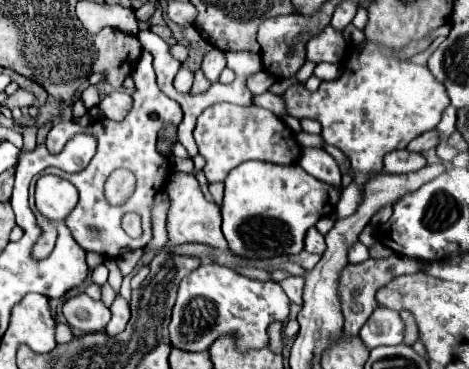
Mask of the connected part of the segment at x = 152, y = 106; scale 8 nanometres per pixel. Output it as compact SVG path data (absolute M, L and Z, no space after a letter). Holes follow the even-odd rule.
M142 51L140 59L136 63L136 69L132 73L132 79L136 83L136 89L132 93L134 103L132 103L132 109L130 109L130 113L126 115L126 119L122 123L110 121L106 117L100 117L100 119L94 119L88 127L82 127L82 125L78 125L74 121L58 121L50 129L50 133L46 137L46 147L53 154L62 151L66 141L69 141L72 135L76 135L80 131L94 131L94 135L98 137L100 149L98 149L98 155L94 155L94 159L90 161L90 167L86 167L80 173L64 173L60 169L48 167L48 169L45 169L32 179L29 187L29 205L36 216L40 229L42 229L42 234L34 245L34 249L32 249L32 259L36 259L36 261L46 259L52 253L57 239L57 231L54 229L53 224L38 212L34 204L36 181L39 177L46 174L60 175L60 177L68 179L70 183L76 185L76 189L80 193L80 201L78 201L76 209L66 217L66 225L72 231L74 239L84 247L84 251L96 251L96 253L100 253L104 257L118 259L124 253L136 251L136 249L144 249L144 245L150 243L150 239L152 239L152 205L154 205L154 195L156 195L156 185L160 187L158 173L160 173L162 163L168 163L168 159L156 149L156 141L158 141L158 133L166 125L170 125L170 123L172 125L180 125L182 109L180 109L180 105L176 101L168 99L160 91L160 87L156 85L156 77L154 77L154 69L152 69L152 55L148 55L148 51ZM118 167L124 167L124 169L134 173L136 189L134 189L134 193L130 195L130 199L124 205L114 207L104 197L104 183L106 183L108 175L114 169L118 169ZM126 211L136 211L144 219L146 237L140 237L140 239L130 239L128 237L128 233L122 229L122 215ZM92 227L98 229L98 235L94 235L90 231Z

